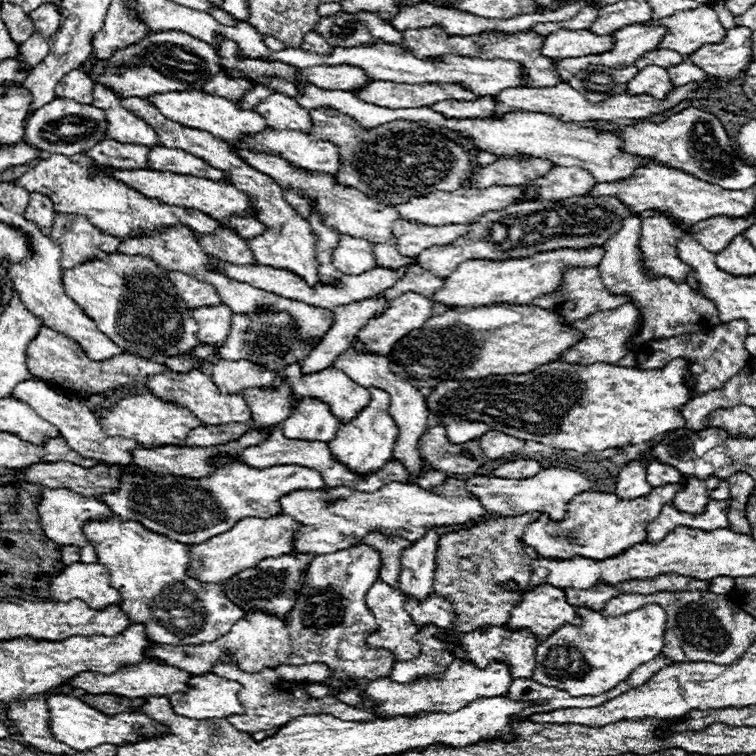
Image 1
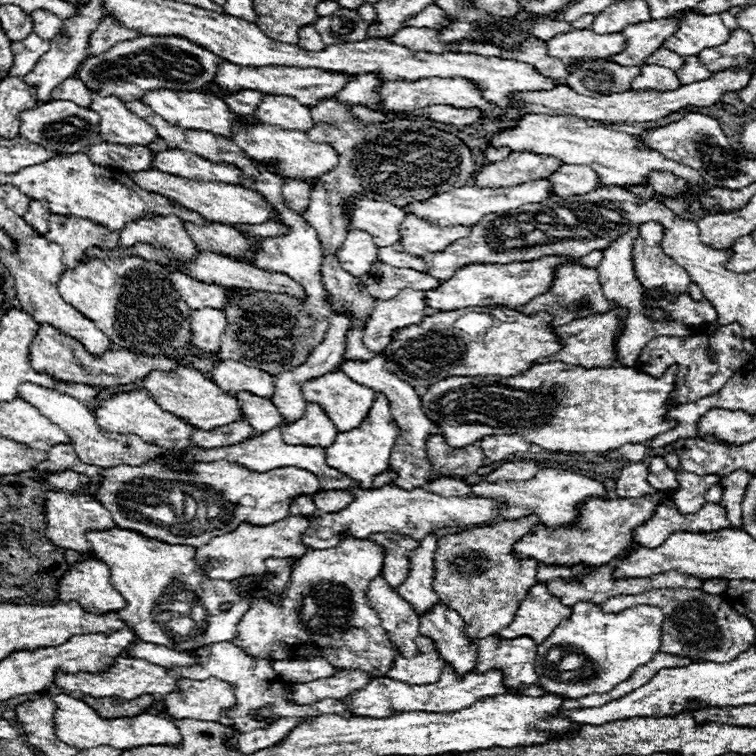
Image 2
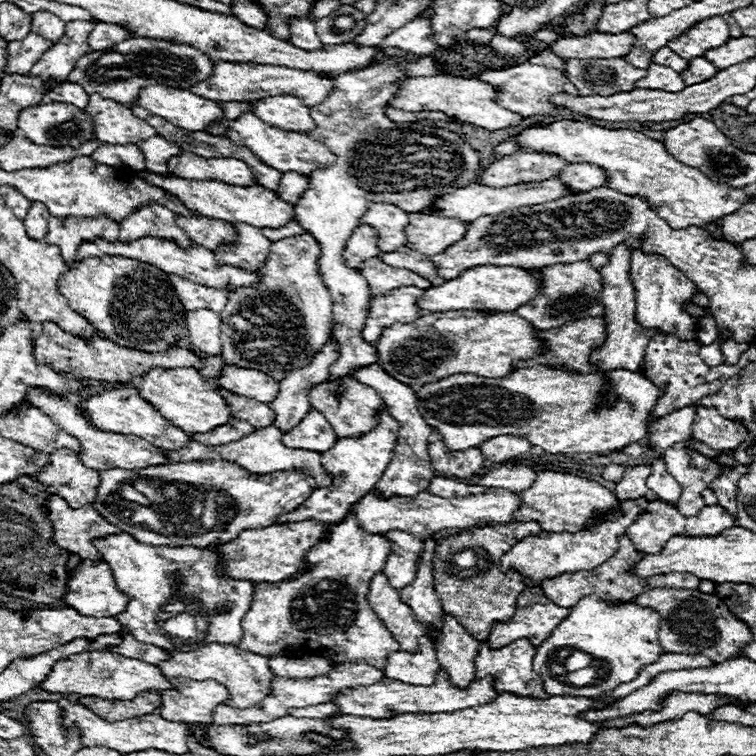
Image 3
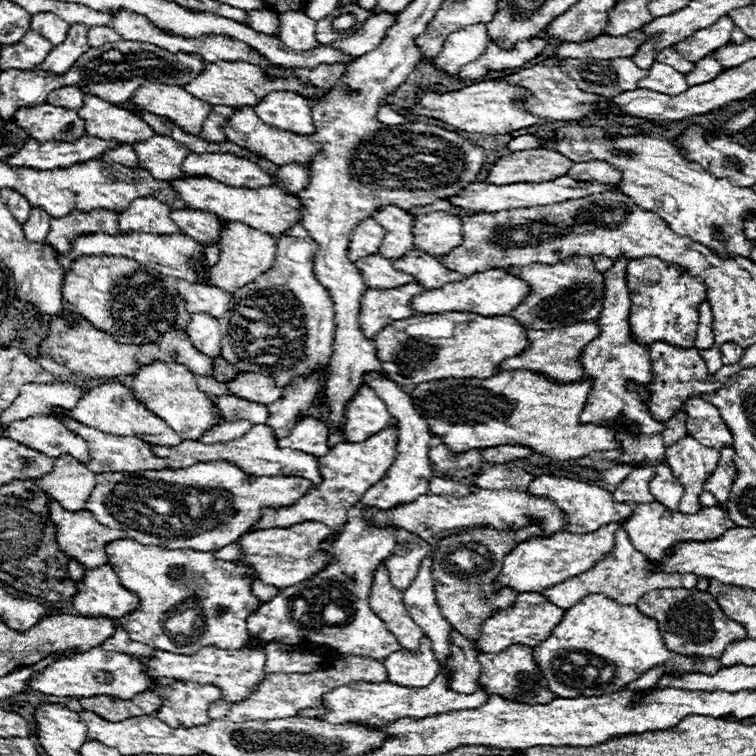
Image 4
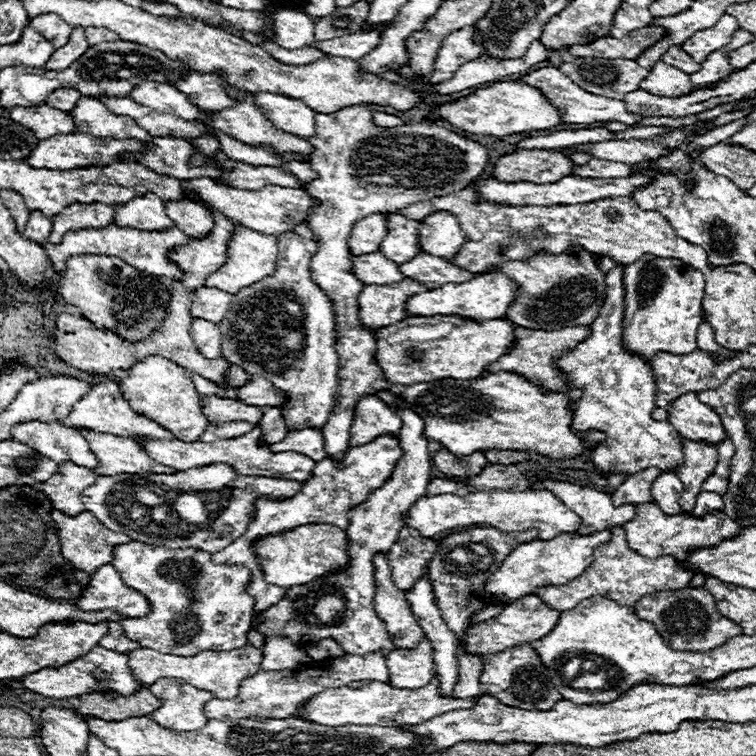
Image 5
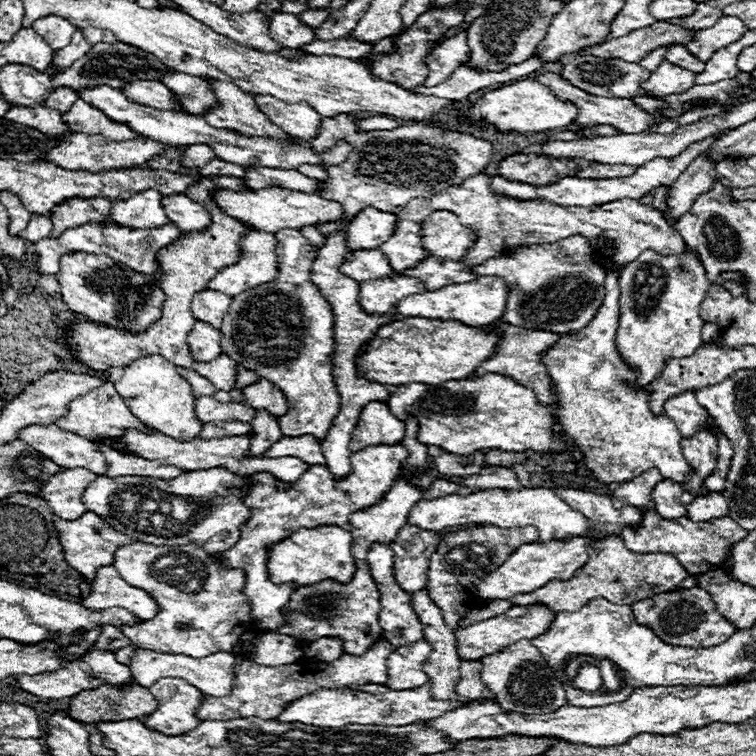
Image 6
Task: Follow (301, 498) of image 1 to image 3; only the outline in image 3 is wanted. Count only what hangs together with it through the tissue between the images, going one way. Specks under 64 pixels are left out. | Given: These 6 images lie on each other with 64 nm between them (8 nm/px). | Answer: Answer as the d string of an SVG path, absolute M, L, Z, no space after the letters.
M488 490L482 494L468 494L462 498L440 498L430 492L416 494L414 498L390 498L380 500L374 498L374 494L366 494L362 500L358 500L350 512L356 514L360 520L362 530L384 534L388 530L404 530L420 540L432 538L438 530L446 528L472 528L472 526L488 526L488 524L508 524L512 522L512 514L520 508L520 498L508 490Z

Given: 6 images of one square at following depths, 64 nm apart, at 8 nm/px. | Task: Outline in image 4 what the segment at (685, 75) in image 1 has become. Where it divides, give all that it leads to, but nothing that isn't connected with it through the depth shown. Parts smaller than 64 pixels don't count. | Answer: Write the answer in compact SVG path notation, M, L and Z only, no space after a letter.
M706 56L706 58L702 58L702 60L696 62L696 68L692 72L686 74L686 82L688 82L688 86L698 86L698 84L714 80L724 70L726 68L714 56Z

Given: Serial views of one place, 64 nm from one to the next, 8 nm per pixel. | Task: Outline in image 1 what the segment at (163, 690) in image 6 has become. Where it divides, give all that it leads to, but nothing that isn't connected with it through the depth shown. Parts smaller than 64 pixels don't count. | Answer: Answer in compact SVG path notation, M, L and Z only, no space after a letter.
M200 674L188 680L188 692L172 694L168 700L178 716L194 720L226 718L230 714L242 714L242 706L236 696L240 688L242 686L238 686L238 682L230 682L214 674Z

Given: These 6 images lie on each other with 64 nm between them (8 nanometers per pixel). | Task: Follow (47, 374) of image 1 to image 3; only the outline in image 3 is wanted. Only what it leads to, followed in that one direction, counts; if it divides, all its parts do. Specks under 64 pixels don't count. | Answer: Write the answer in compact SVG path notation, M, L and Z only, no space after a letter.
M44 322L44 332L34 342L34 358L38 364L50 364L54 370L64 370L80 378L92 378L92 380L104 380L104 382L128 382L136 376L142 376L146 370L162 366L162 368L174 368L174 366L192 366L196 370L202 370L200 356L192 352L186 346L174 344L166 352L144 352L144 350L132 350L114 344L112 340L104 336L94 336L90 342L86 342L80 336L72 336L64 332L54 322Z

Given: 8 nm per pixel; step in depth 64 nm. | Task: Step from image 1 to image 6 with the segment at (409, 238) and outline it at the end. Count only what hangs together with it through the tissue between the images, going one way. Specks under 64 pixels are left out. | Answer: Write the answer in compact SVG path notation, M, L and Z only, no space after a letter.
M446 210L430 214L420 226L430 256L462 260L476 242L476 232L468 230L456 214Z

